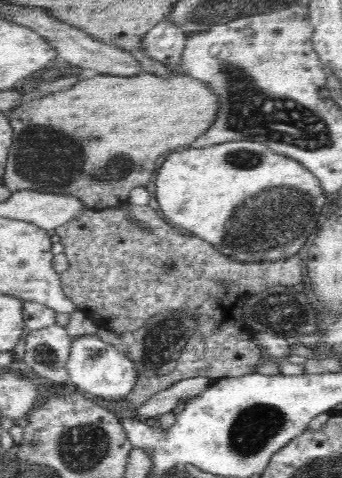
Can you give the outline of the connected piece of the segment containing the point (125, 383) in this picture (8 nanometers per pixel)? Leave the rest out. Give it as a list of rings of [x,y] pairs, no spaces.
[[[96,334],[71,338],[71,352],[66,365],[70,381],[78,391],[90,392],[104,399],[123,400],[136,385],[136,367],[121,349],[103,342]]]

